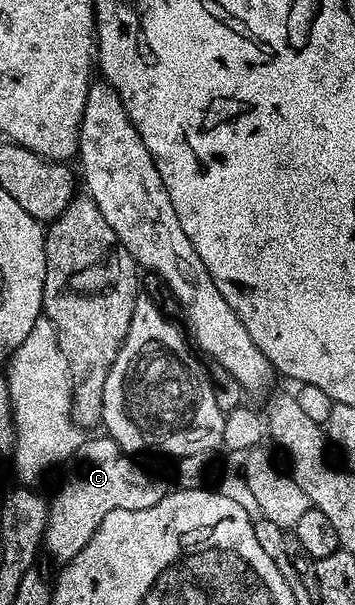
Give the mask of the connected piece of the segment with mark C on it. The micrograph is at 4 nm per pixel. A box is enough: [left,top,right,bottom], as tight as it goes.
[42,434,170,562]

